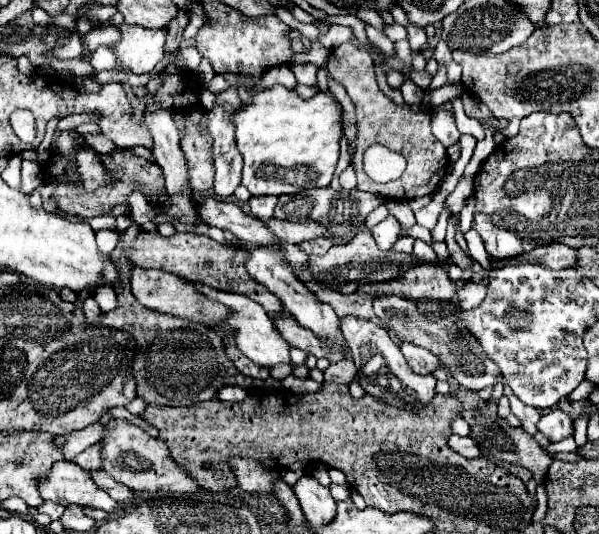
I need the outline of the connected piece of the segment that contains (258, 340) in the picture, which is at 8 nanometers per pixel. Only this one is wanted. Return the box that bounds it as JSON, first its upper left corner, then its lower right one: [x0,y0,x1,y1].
[195,284,291,368]

